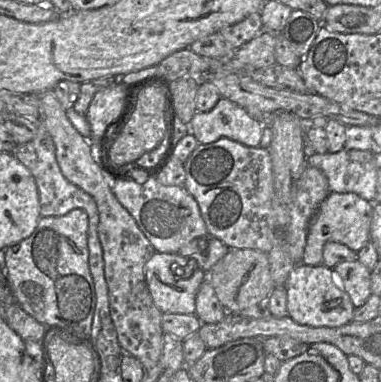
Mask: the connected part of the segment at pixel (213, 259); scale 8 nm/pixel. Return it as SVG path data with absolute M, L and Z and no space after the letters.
M206 234L183 245L178 254L196 260L199 267L208 274L228 251L229 248L221 240Z

